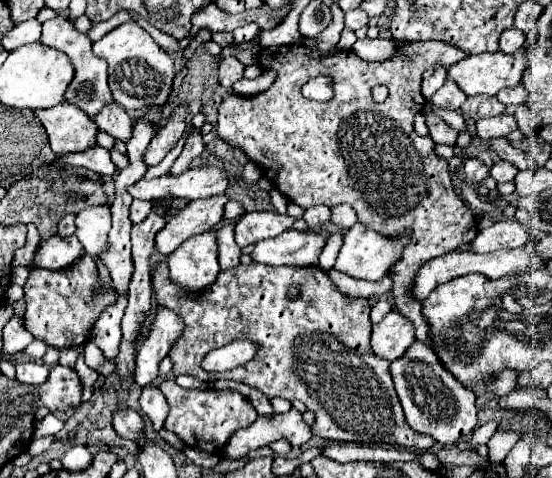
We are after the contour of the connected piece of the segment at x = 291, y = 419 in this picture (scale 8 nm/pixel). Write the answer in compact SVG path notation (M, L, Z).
M294 408L286 414L274 414L272 418L258 416L252 426L238 430L238 434L230 438L224 446L224 454L228 458L240 458L260 446L268 446L278 438L286 438L292 446L302 446L312 438L312 430Z

